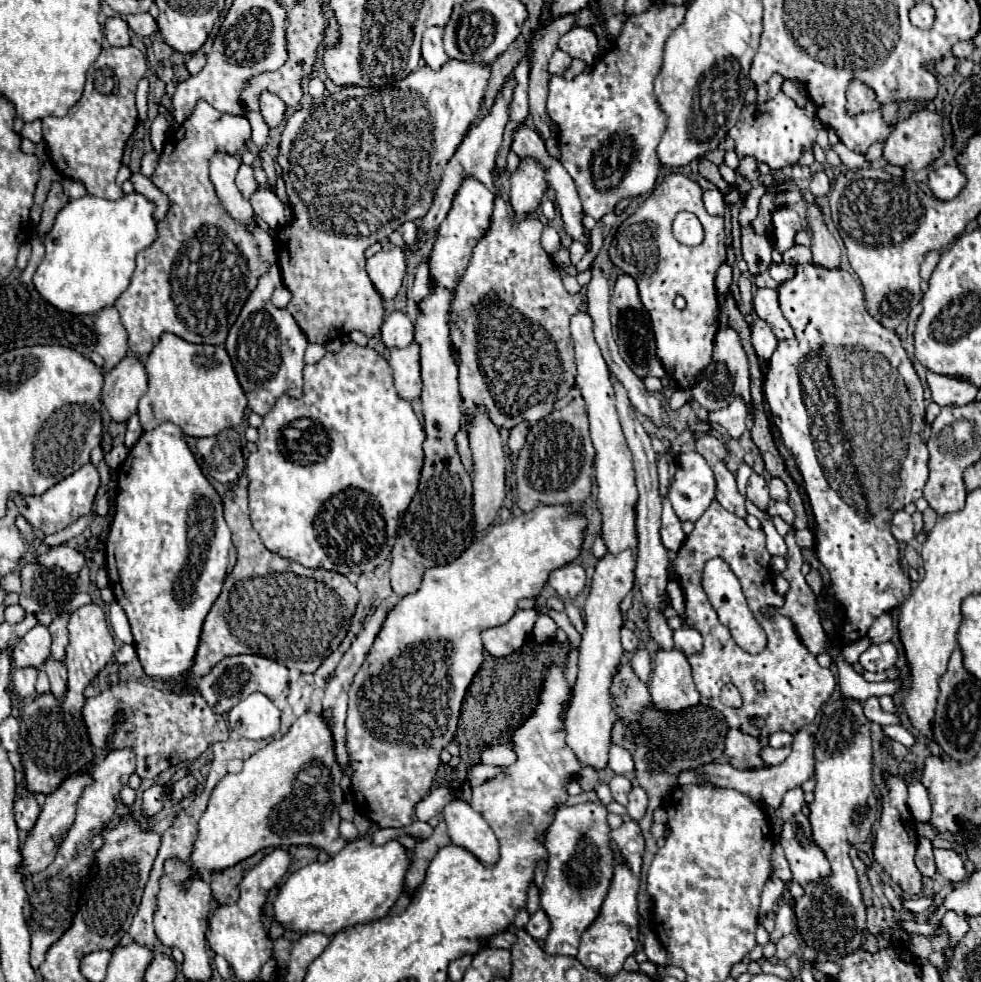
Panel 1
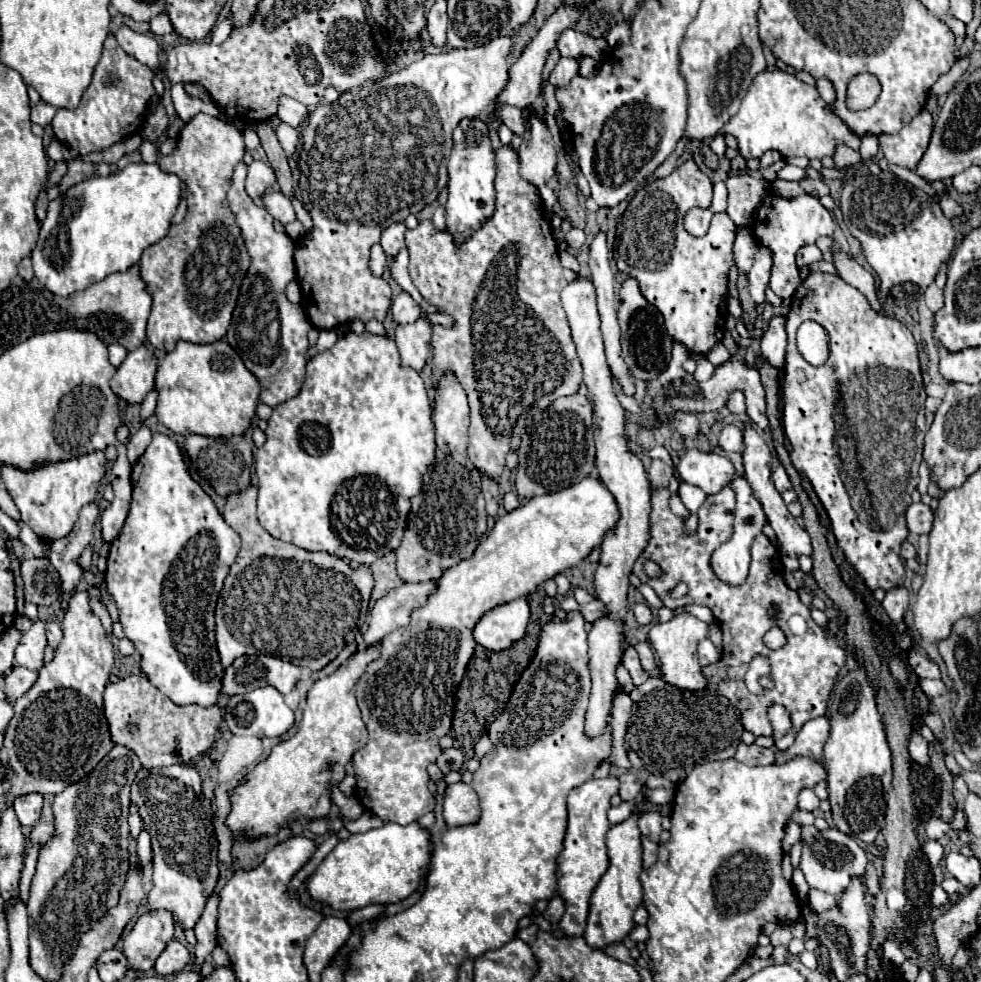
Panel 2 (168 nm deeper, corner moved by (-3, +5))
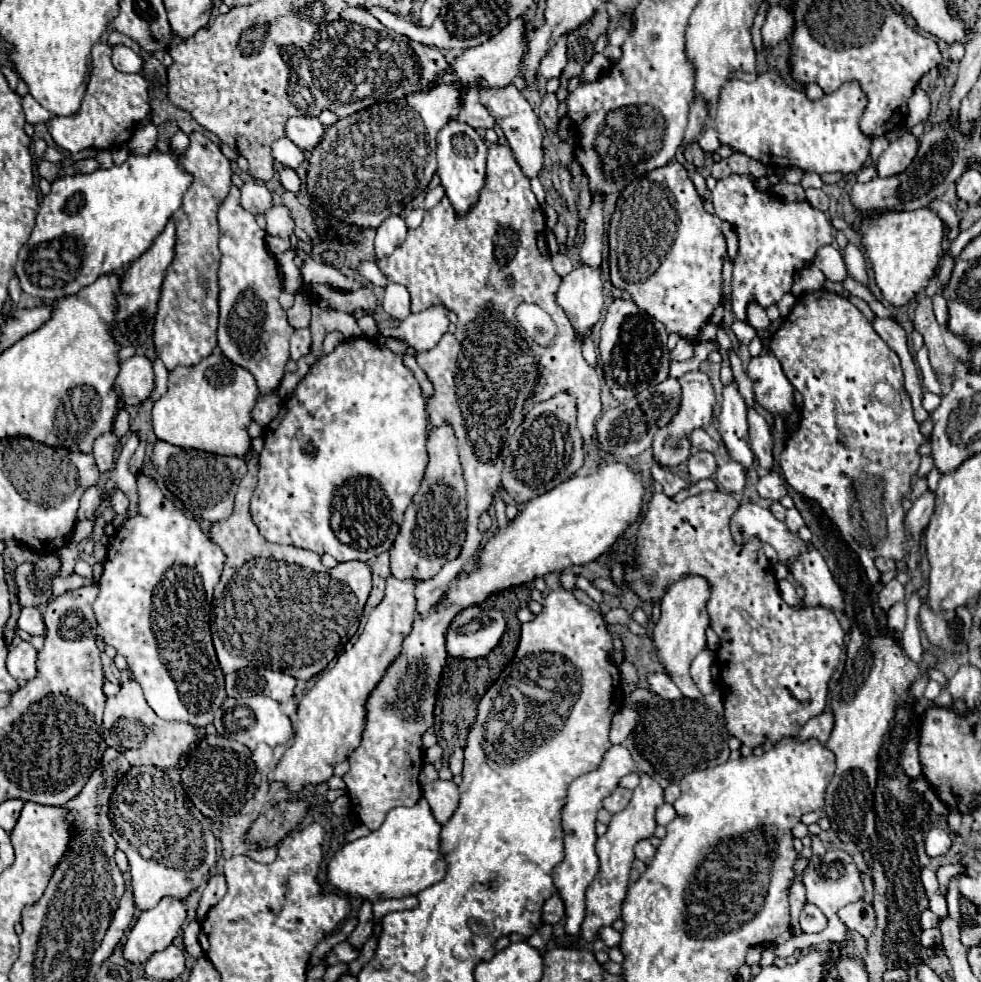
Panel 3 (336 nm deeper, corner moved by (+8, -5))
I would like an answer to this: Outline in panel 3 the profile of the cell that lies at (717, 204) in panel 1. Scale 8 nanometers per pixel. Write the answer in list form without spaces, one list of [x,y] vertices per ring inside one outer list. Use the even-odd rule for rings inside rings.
[[[731,174],[719,180],[715,190],[711,190],[709,200],[715,206],[715,214],[721,220],[731,222],[739,236],[739,250],[735,256],[732,274],[731,307],[741,322],[747,320],[747,307],[750,302],[757,302],[763,308],[777,304],[791,290],[795,272],[803,266],[809,266],[815,258],[815,252],[833,242],[833,226],[825,212],[815,210],[807,200],[787,202],[771,192],[761,192],[755,188],[755,178],[749,174]]]

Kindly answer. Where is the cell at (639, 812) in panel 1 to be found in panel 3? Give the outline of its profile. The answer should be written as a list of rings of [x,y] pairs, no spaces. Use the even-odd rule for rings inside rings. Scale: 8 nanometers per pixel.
[[[641,840],[637,846],[635,846],[635,856],[637,856],[637,860],[641,860],[643,864],[651,864],[651,860],[653,860],[653,856],[655,856],[655,848],[651,846],[651,842],[649,840]]]

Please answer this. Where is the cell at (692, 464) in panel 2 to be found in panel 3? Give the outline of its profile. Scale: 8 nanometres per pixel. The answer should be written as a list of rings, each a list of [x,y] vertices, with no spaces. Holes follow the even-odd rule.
[[[729,460],[721,468],[717,468],[715,482],[725,492],[741,492],[745,488],[745,484],[747,484],[747,472],[745,472],[745,468],[739,462]]]

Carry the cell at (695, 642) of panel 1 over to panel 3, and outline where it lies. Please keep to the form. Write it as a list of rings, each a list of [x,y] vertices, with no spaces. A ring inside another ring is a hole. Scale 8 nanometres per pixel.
[[[705,648],[701,650],[695,660],[691,662],[691,678],[697,684],[697,688],[707,696],[715,690],[715,684],[711,680],[711,664],[715,662],[715,652]]]

